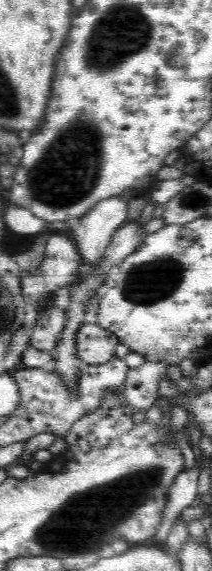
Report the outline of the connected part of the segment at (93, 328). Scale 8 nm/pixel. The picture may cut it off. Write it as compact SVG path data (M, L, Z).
M89 319L79 327L76 337L76 352L85 364L102 364L114 356L119 345L118 338Z

